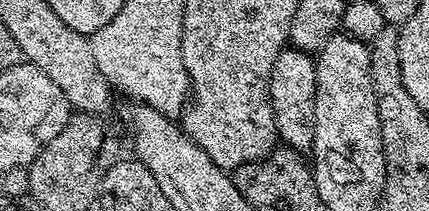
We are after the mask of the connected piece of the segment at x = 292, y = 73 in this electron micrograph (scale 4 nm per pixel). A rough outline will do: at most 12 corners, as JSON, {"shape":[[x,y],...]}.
{"shape":[[288,46],[270,70],[277,137],[314,142],[316,61]]}

